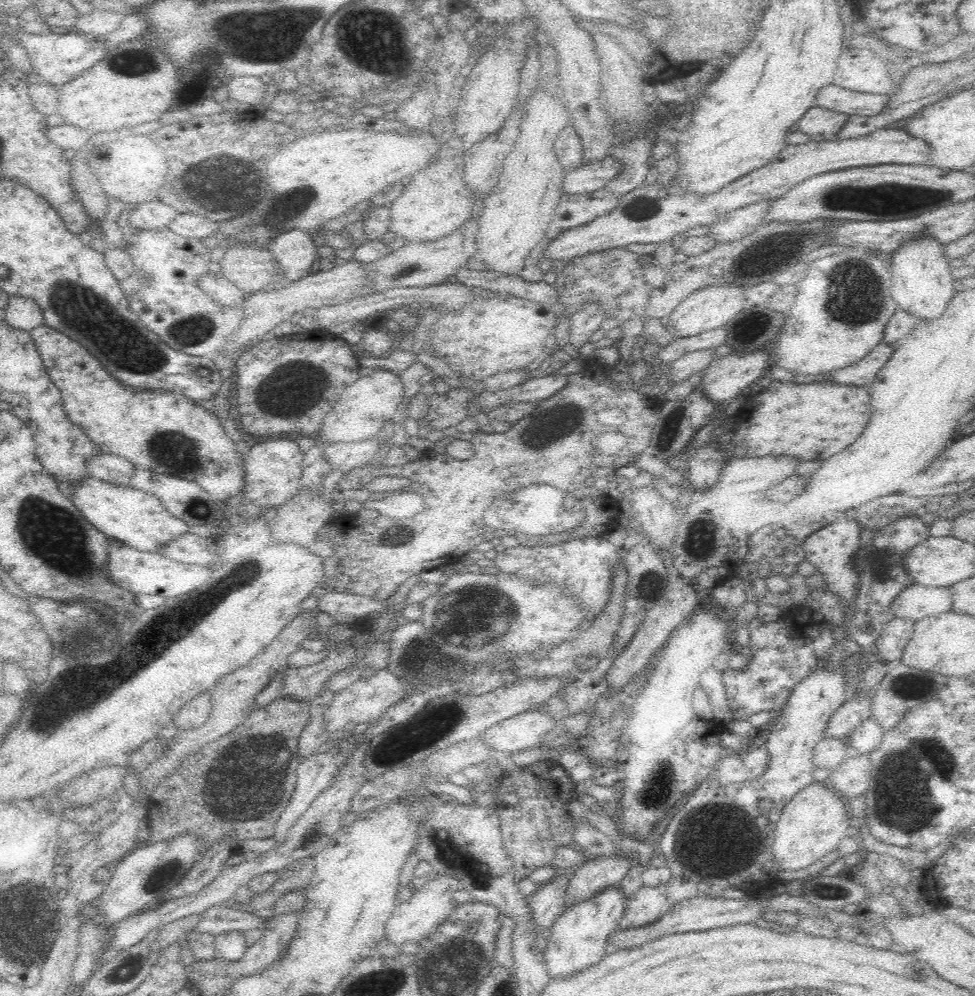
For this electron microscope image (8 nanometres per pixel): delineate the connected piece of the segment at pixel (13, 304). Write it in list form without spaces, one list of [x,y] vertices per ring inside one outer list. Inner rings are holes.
[[[24,296],[10,297],[5,309],[8,326],[28,332],[46,324],[46,317],[47,314],[38,307],[36,301]]]

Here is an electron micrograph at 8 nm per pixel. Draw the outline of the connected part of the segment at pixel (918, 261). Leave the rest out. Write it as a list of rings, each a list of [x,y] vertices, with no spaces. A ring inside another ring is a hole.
[[[930,235],[906,241],[889,258],[891,267],[891,296],[900,310],[910,312],[920,320],[936,320],[944,314],[948,302],[953,300],[957,287],[958,273],[946,261],[943,246]]]

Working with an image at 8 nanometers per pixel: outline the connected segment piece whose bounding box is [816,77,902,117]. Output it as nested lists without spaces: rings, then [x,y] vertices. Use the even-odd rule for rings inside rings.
[[[896,77],[891,84],[889,94],[861,94],[860,92],[852,92],[842,87],[836,86],[834,83],[825,86],[822,92],[818,94],[818,107],[824,107],[826,110],[836,111],[848,115],[849,117],[871,117],[883,113],[890,100],[894,96],[900,94],[900,82]]]

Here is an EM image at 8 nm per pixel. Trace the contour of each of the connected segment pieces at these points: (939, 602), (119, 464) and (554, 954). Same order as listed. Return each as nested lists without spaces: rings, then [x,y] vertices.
[[[912,584],[898,594],[890,610],[894,618],[918,622],[922,618],[948,612],[950,606],[952,594],[948,588],[924,588],[920,584]]]
[[[94,452],[86,460],[86,472],[98,480],[128,485],[135,466],[126,458],[112,453]]]
[[[608,887],[581,903],[572,910],[566,910],[555,920],[549,938],[542,945],[546,970],[551,979],[573,977],[600,962],[610,952],[608,937],[618,929],[628,906],[618,887]]]

